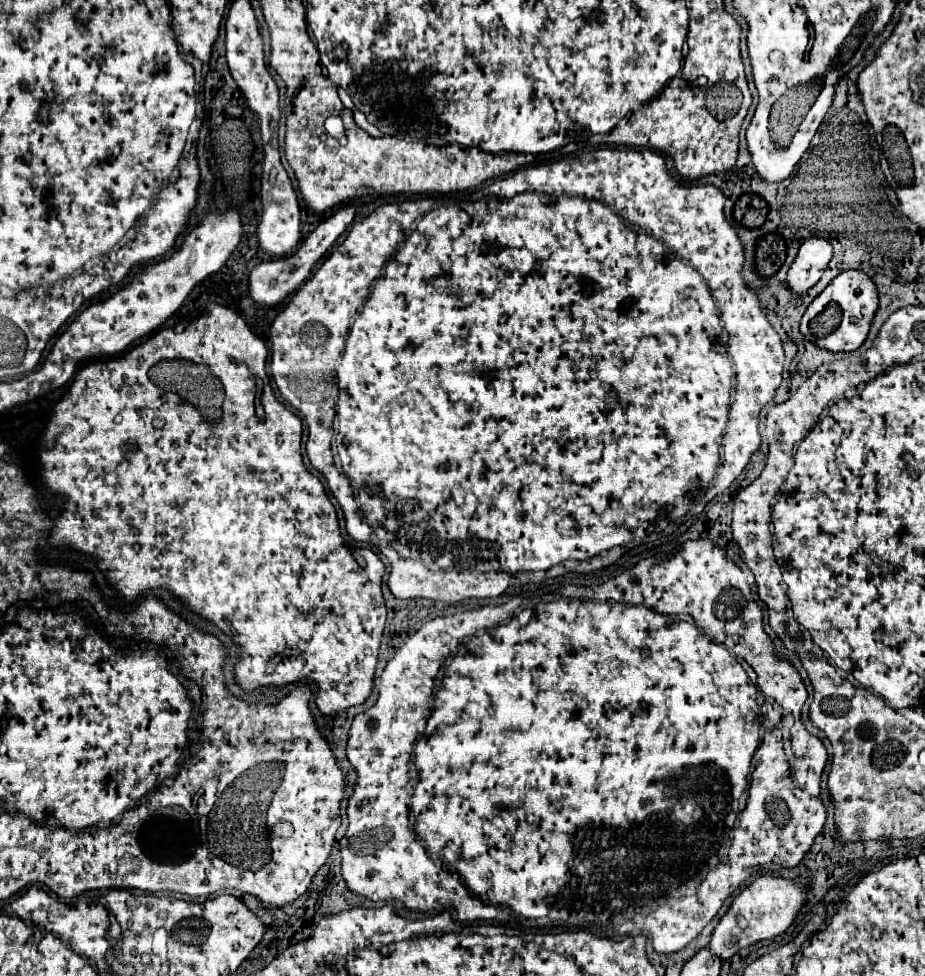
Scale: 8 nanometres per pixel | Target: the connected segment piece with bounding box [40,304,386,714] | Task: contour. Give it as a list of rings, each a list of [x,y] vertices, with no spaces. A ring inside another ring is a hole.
[[[212,304],[208,306],[198,320],[190,322],[184,332],[174,332],[172,328],[164,328],[154,334],[150,340],[142,342],[138,348],[130,350],[107,362],[107,359],[87,363],[76,376],[68,394],[54,406],[54,414],[44,432],[44,450],[40,454],[42,460],[42,480],[44,484],[66,496],[66,504],[62,506],[60,518],[56,518],[52,528],[52,546],[68,546],[74,550],[82,550],[98,558],[98,568],[106,572],[110,584],[114,584],[126,600],[136,598],[148,588],[168,588],[176,596],[180,596],[196,614],[206,620],[212,620],[220,630],[232,636],[240,644],[240,662],[236,664],[236,682],[248,692],[260,686],[284,686],[296,680],[314,680],[318,684],[316,704],[322,714],[336,714],[350,706],[358,706],[366,702],[372,692],[374,670],[378,660],[380,638],[386,622],[386,606],[382,596],[382,576],[384,564],[382,560],[368,550],[350,550],[338,528],[336,510],[322,486],[322,482],[306,470],[300,454],[302,440],[302,422],[300,418],[282,406],[272,392],[268,374],[266,374],[266,356],[268,350],[260,338],[252,334],[248,324],[226,306]],[[118,384],[128,384],[126,390],[118,388]],[[358,556],[366,558],[366,562],[358,562]]]

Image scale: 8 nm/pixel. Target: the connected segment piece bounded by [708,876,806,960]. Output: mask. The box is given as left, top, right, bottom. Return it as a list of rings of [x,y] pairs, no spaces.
[[[762,876],[758,880],[754,880],[748,886],[748,894],[746,888],[734,898],[732,906],[728,908],[728,912],[720,918],[718,926],[712,932],[708,950],[718,956],[720,960],[728,960],[732,958],[738,950],[756,944],[760,940],[770,940],[782,932],[788,930],[788,926],[792,924],[792,920],[796,918],[798,910],[804,904],[804,886],[806,880],[784,880],[784,878],[770,878],[770,876]]]

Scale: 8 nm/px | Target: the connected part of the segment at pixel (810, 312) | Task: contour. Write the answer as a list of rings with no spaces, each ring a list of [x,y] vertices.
[[[846,270],[838,274],[826,286],[826,290],[820,292],[818,298],[812,300],[812,304],[802,316],[800,332],[806,340],[814,342],[816,348],[830,350],[836,354],[852,352],[866,340],[876,308],[878,308],[878,292],[874,282],[864,272]]]

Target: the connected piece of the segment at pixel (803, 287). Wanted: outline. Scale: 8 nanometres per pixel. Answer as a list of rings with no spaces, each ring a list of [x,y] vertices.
[[[822,238],[806,240],[800,246],[788,270],[788,278],[786,278],[788,290],[792,294],[806,294],[822,278],[830,258],[832,258],[832,246],[826,240]]]

